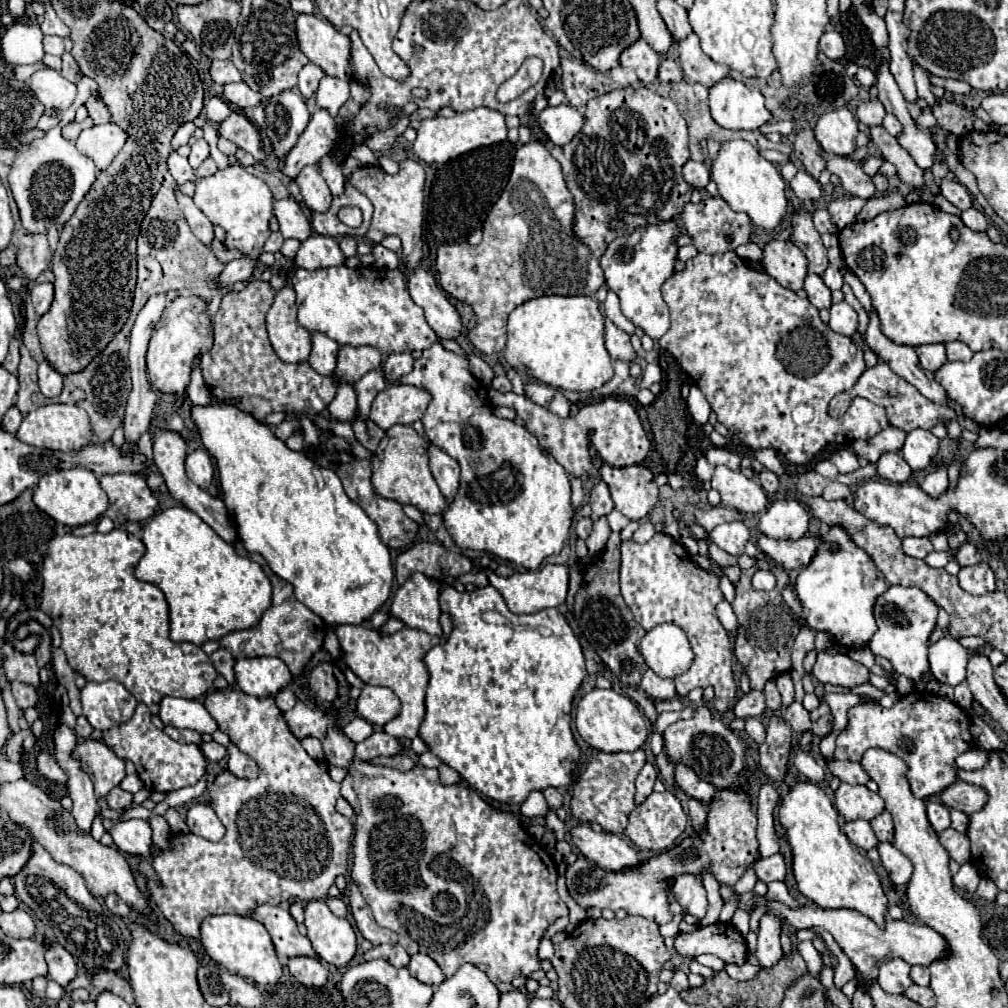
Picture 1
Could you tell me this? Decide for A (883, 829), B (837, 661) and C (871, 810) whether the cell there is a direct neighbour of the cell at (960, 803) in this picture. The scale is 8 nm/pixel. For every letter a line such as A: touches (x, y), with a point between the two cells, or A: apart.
A: apart
B: apart
C: apart

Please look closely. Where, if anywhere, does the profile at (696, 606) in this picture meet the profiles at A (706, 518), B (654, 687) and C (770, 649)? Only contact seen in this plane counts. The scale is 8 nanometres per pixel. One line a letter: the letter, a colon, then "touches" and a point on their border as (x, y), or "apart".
A: apart
B: touches (675, 687)
C: touches (732, 650)

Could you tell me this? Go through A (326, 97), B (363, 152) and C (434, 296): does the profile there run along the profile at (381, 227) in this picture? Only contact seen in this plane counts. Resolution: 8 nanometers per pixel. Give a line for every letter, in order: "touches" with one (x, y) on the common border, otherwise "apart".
A: apart
B: touches (371, 165)
C: touches (413, 269)

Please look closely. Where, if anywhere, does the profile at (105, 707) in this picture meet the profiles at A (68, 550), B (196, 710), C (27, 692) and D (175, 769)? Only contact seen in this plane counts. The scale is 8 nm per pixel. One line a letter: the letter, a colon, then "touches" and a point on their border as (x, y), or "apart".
A: touches (120, 684)
B: apart
C: apart
D: touches (122, 722)

